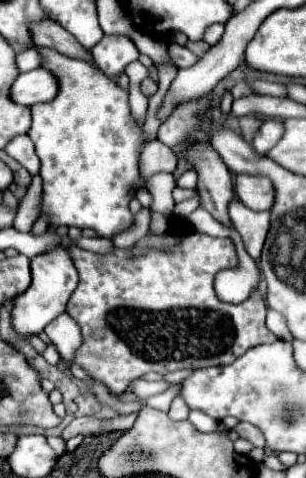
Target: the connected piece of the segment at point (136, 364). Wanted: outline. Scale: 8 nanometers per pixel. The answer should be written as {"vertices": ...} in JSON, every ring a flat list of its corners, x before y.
{"vertices":[[171,219,171,229,181,237,181,243,173,251,167,253,149,251,139,259,131,259,131,253,121,249,115,249,107,257,99,257,85,249,69,247,69,255,79,271,79,285,69,299,67,313,79,323,83,331,83,345,77,349,75,361,115,393,123,393,131,379,143,377,145,373,151,371,165,375,177,369,229,365,237,357,241,357,247,349,277,341,277,337,265,327,267,307,259,289,255,289,249,299,237,305,223,303,215,295,213,281,217,271,237,267,239,263,233,241,215,239,205,233,197,233,195,229,191,231,189,227,177,227,177,225,181,223]]}

